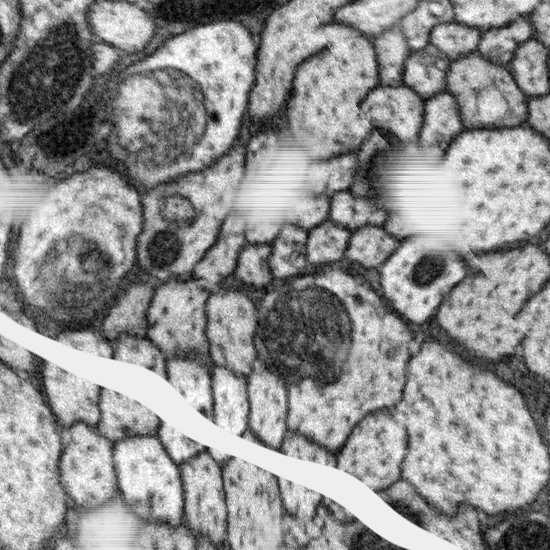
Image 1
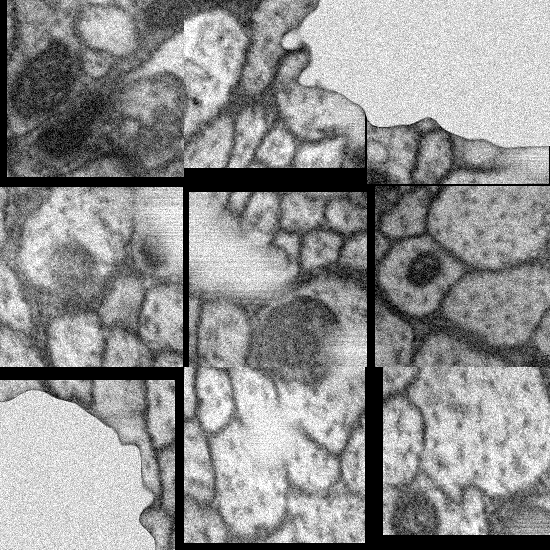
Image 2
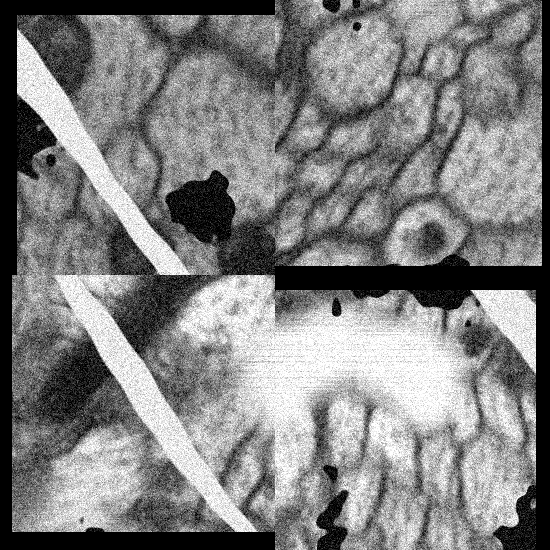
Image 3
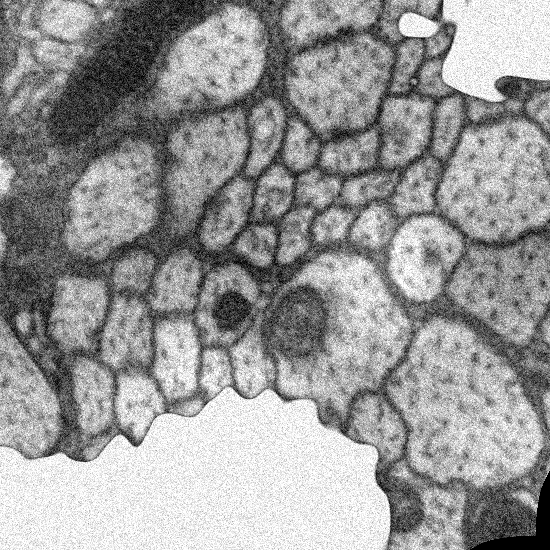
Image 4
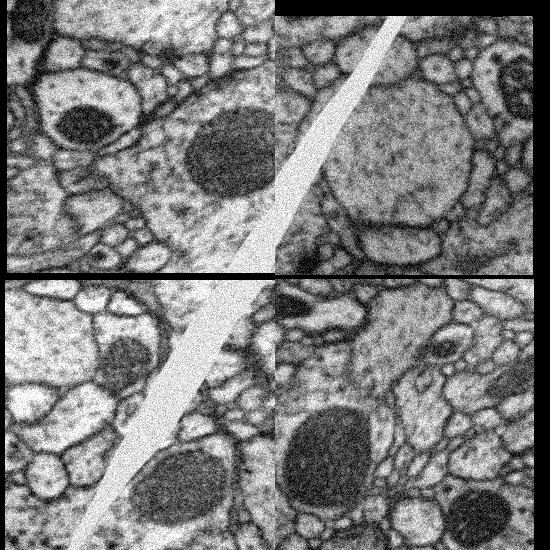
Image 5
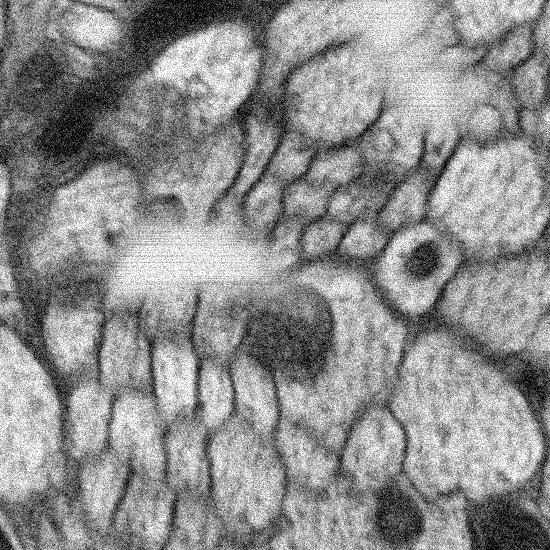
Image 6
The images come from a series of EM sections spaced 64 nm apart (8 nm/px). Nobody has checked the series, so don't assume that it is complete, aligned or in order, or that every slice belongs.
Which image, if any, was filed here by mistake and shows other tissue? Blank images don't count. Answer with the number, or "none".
5

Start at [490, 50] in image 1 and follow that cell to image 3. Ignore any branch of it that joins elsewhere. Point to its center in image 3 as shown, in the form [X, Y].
[512, 29]

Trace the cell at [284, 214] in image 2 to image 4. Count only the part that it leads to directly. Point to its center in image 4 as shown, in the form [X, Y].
[313, 188]

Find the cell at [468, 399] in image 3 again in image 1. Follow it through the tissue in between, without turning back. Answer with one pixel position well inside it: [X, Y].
[234, 405]

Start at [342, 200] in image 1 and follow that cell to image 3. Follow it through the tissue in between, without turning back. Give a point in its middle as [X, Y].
[363, 173]

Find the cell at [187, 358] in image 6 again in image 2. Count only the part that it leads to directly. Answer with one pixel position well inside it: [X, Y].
[170, 386]

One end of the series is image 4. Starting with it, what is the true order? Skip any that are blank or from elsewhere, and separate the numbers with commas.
4, 3, 6, 2, 1

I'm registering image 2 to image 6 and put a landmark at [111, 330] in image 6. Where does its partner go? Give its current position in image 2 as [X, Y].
[112, 333]

